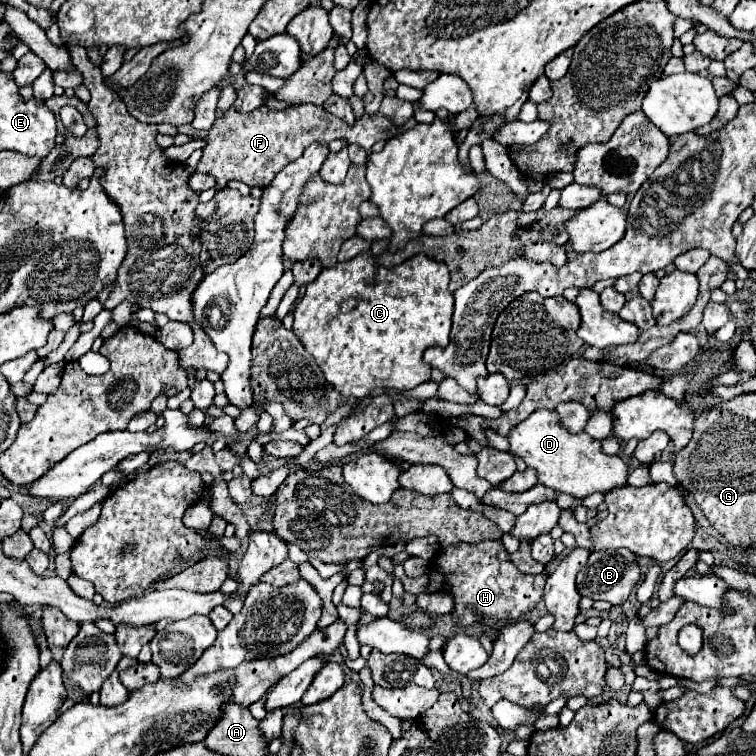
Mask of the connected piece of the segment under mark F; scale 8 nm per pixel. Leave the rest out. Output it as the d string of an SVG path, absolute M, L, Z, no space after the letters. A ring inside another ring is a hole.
M295 104L285 110L259 106L255 112L239 112L231 106L223 116L215 118L205 138L201 138L205 146L199 172L215 178L215 190L223 190L231 180L245 182L251 188L265 188L271 184L275 174L279 174L289 162L297 160L313 142L333 142L345 138L349 144L359 144L369 150L377 140L389 140L393 136L397 136L397 128L381 114L369 116L365 112L353 126L347 126L343 120L313 104Z

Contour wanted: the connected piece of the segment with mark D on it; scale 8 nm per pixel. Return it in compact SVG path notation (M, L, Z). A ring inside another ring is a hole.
M539 408L515 428L509 430L507 440L511 444L509 452L521 456L529 468L537 472L537 478L547 488L571 494L575 498L585 498L593 492L609 492L613 488L627 484L627 464L619 456L609 456L601 450L601 440L593 440L587 432L569 432L559 420L555 410Z

